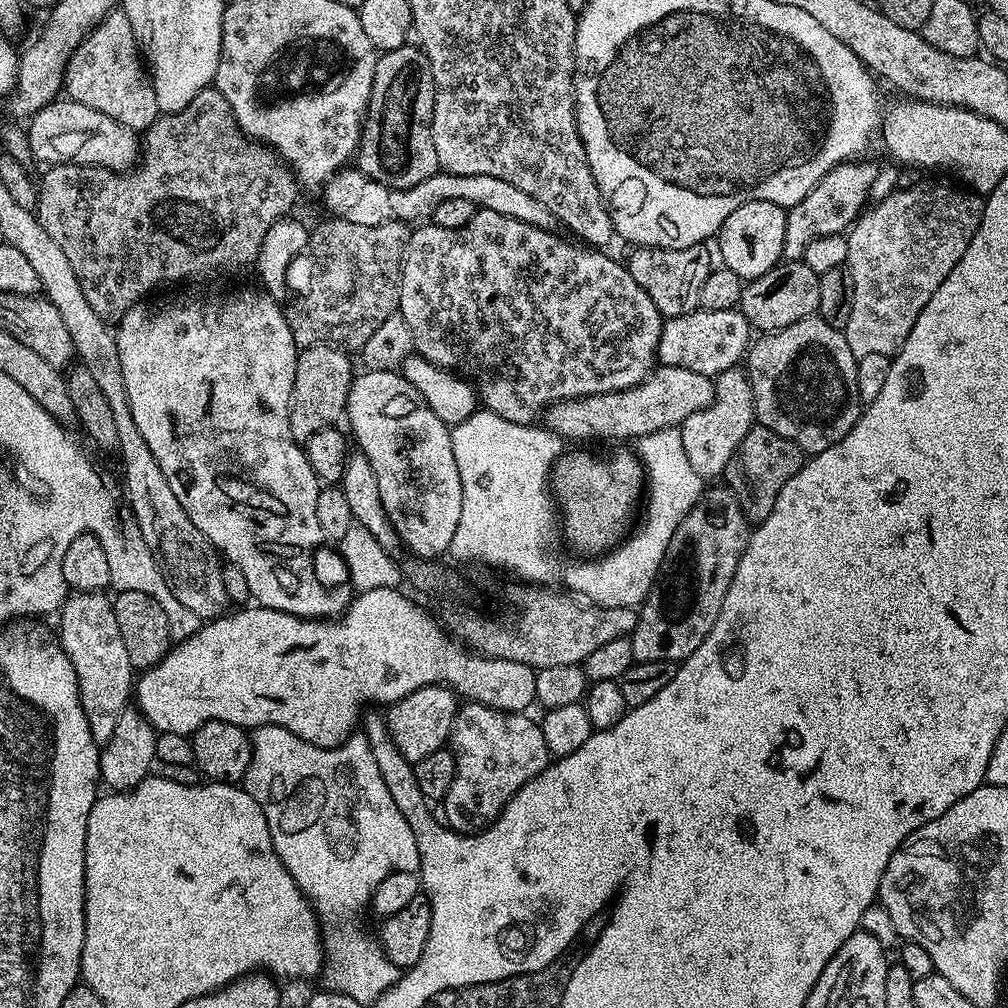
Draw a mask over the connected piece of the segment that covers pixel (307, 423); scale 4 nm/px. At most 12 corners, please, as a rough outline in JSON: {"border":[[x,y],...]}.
{"border":[[343,349],[297,353],[293,432],[331,428],[347,411],[354,375]]}

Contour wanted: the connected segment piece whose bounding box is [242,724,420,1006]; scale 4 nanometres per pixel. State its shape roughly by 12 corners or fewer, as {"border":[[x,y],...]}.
{"border":[[251,729],[242,781],[324,928],[323,987],[400,981],[344,928],[420,842],[370,742]]}

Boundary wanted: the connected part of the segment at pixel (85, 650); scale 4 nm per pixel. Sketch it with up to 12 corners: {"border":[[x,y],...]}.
{"border":[[73,591],[58,639],[101,746],[129,707],[134,669],[113,601]]}

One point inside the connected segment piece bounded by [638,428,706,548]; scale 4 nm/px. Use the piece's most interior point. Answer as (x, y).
(671, 482)

